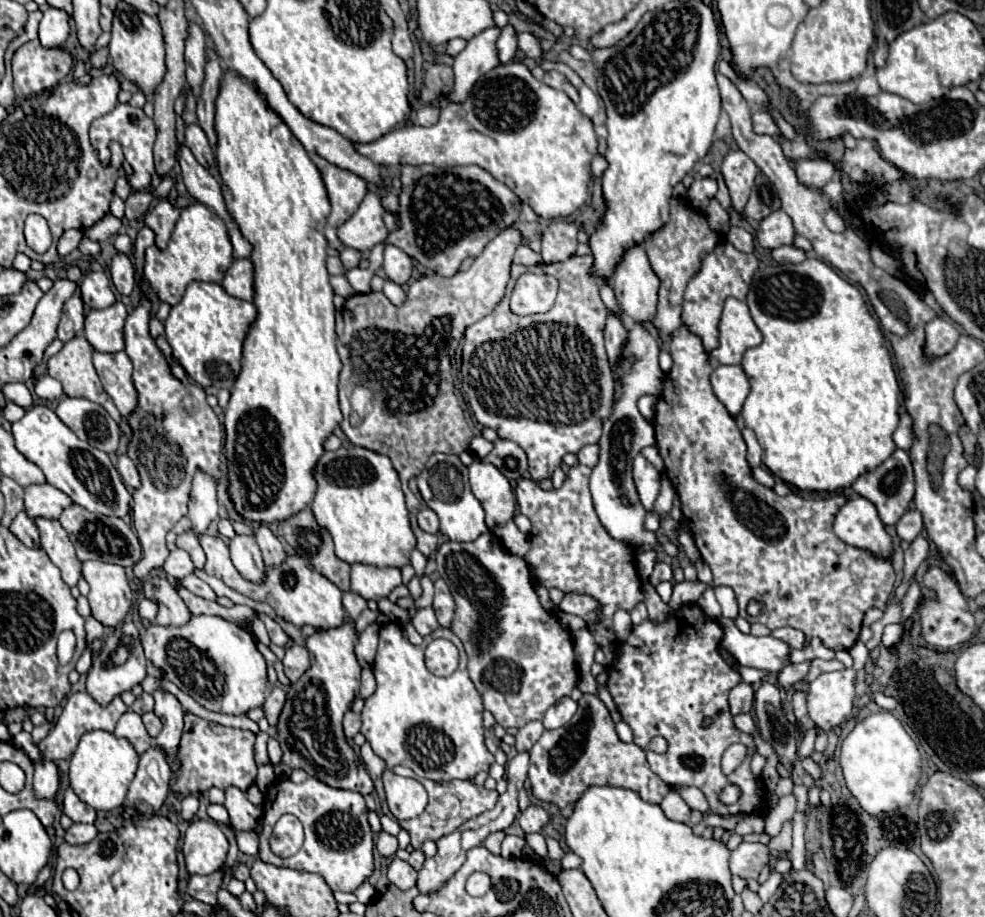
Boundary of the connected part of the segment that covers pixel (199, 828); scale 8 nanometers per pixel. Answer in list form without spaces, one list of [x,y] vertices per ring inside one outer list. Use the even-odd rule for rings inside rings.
[[[193,820],[185,832],[183,856],[189,874],[213,874],[227,858],[229,842],[213,820]]]

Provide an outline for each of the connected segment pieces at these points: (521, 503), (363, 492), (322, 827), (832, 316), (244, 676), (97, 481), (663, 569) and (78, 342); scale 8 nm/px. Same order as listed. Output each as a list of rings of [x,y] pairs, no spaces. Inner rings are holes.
[[[581,464],[573,466],[569,470],[569,476],[565,478],[563,486],[559,490],[549,490],[549,492],[541,490],[539,484],[533,480],[519,480],[515,496],[517,496],[519,512],[525,514],[533,524],[533,530],[529,534],[531,552],[527,554],[525,562],[535,570],[535,582],[545,588],[559,588],[563,592],[577,592],[577,594],[587,594],[587,596],[595,598],[601,606],[601,620],[595,624],[589,624],[589,632],[593,634],[593,638],[599,646],[607,646],[615,640],[613,614],[619,608],[625,612],[631,612],[639,602],[643,602],[643,590],[639,584],[631,548],[625,542],[615,542],[603,530],[603,526],[593,510],[593,502],[591,502],[591,494],[589,494],[589,476],[591,476],[591,468],[581,466]]]
[[[359,446],[325,452],[315,468],[315,480],[319,486],[313,500],[313,514],[331,532],[335,554],[341,560],[377,568],[403,568],[409,564],[417,540],[409,524],[399,476],[387,456]]]
[[[287,778],[277,780],[267,792],[257,856],[279,868],[317,872],[327,880],[333,892],[355,892],[373,874],[373,832],[367,822],[367,806],[363,796],[351,790],[335,790],[317,778],[307,778],[303,784],[295,784]],[[287,812],[301,818],[305,828],[305,844],[295,856],[279,858],[269,848],[269,836],[275,822]]]
[[[807,258],[801,264],[775,264],[769,266],[765,270],[759,270],[753,278],[751,290],[747,294],[747,304],[751,310],[751,316],[757,324],[757,328],[763,334],[763,342],[755,348],[749,348],[743,356],[743,370],[751,382],[751,392],[743,404],[741,416],[747,424],[747,428],[751,428],[759,440],[759,446],[763,448],[763,464],[783,482],[797,486],[799,490],[815,490],[815,492],[835,492],[841,488],[851,486],[861,474],[875,470],[879,464],[883,464],[893,450],[897,448],[893,442],[893,432],[899,426],[899,382],[895,376],[893,362],[891,362],[891,354],[887,348],[887,342],[883,338],[881,326],[879,322],[871,316],[863,294],[849,284],[845,278],[841,278],[831,266],[827,266],[825,262],[817,260],[817,258]]]
[[[193,616],[187,626],[179,628],[151,624],[141,636],[141,642],[147,660],[201,706],[235,716],[263,706],[269,688],[265,658],[253,638],[237,624],[219,616]]]
[[[33,406],[25,412],[19,422],[13,422],[11,434],[15,438],[17,450],[37,464],[47,482],[63,490],[75,504],[89,512],[123,518],[131,510],[131,492],[125,488],[119,472],[111,464],[109,456],[87,442],[79,440],[47,406]]]
[[[657,562],[655,568],[653,568],[653,574],[649,576],[649,582],[651,582],[653,586],[657,586],[657,584],[663,582],[663,580],[673,580],[673,574],[671,574],[671,568],[669,568],[667,564]]]
[[[77,334],[69,340],[59,354],[49,360],[49,376],[57,378],[63,384],[67,396],[81,396],[95,404],[101,404],[115,422],[121,422],[121,414],[103,390],[99,376],[91,362],[93,350],[83,334]]]

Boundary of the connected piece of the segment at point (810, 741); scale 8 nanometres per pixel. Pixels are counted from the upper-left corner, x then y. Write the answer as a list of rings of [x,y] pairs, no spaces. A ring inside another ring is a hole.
[[[812,728],[809,729],[804,738],[801,740],[801,743],[799,745],[798,750],[798,757],[800,760],[803,760],[803,758],[807,756],[811,756],[813,750],[814,750],[814,743],[817,736],[817,729]]]

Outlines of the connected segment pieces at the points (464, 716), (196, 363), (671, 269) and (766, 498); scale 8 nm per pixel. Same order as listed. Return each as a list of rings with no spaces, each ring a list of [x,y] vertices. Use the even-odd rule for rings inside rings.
[[[397,622],[381,626],[379,648],[373,660],[377,690],[365,700],[361,732],[371,742],[371,748],[387,762],[389,770],[401,764],[417,776],[435,782],[473,780],[477,772],[489,770],[495,762],[483,742],[483,702],[469,680],[467,654],[461,640],[443,627],[433,632],[435,638],[449,638],[461,652],[461,666],[449,678],[433,676],[425,668],[423,650],[431,642],[431,636],[423,638],[423,644],[413,646]]]
[[[191,282],[183,300],[169,312],[169,318],[165,320],[165,334],[173,356],[199,386],[231,390],[241,370],[245,336],[255,318],[257,308],[253,302],[229,296],[223,286],[215,282]]]
[[[673,198],[671,200],[671,220],[667,226],[663,226],[659,232],[655,232],[647,242],[643,244],[645,254],[649,258],[649,264],[653,272],[661,280],[659,288],[659,304],[657,304],[657,316],[653,320],[655,328],[661,334],[673,334],[681,326],[681,308],[683,308],[683,292],[687,282],[699,272],[701,260],[723,242],[721,234],[713,232],[705,220],[705,216],[697,210],[693,210],[687,202]]]
[[[681,326],[671,340],[671,356],[673,368],[667,372],[665,390],[657,404],[655,440],[667,466],[667,476],[679,494],[683,516],[691,528],[695,546],[713,572],[713,586],[731,586],[737,596],[739,616],[751,624],[761,622],[771,630],[791,626],[801,630],[805,640],[819,636],[831,650],[851,650],[859,638],[863,614],[869,608],[885,606],[893,594],[893,564],[875,558],[865,550],[841,544],[841,540],[833,534],[833,518],[839,510],[835,498],[807,500],[797,494],[781,498],[771,488],[755,482],[751,466],[745,458],[741,430],[711,390],[709,374],[713,368],[709,356],[703,352],[703,344],[695,338],[695,334]],[[751,598],[765,604],[763,614],[757,618],[745,614],[745,606]]]

